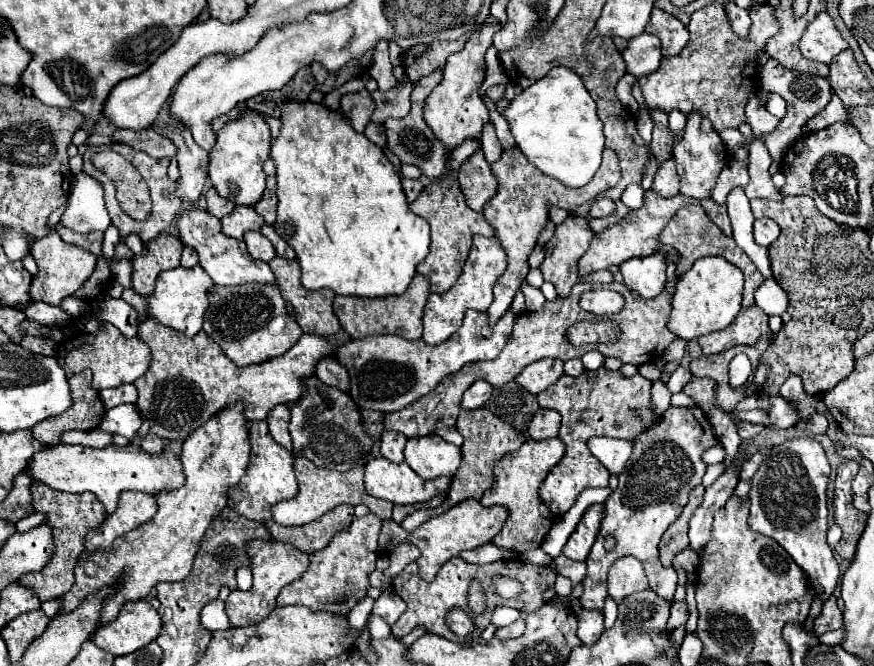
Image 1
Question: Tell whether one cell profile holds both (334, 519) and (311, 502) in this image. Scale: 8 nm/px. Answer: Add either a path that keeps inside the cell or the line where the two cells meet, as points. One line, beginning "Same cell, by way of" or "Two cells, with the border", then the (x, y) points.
Two cells, with the border (272, 519), (280, 525), (288, 527), (307, 525), (318, 520), (323, 514), (335, 509), (337, 506), (351, 505), (354, 507)

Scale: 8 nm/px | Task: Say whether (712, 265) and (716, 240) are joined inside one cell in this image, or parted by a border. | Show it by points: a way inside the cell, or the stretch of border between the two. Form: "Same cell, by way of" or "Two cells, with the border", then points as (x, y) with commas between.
Two cells, with the border (677, 280), (697, 260), (705, 256), (722, 256), (727, 262), (737, 266), (744, 274), (742, 307)

